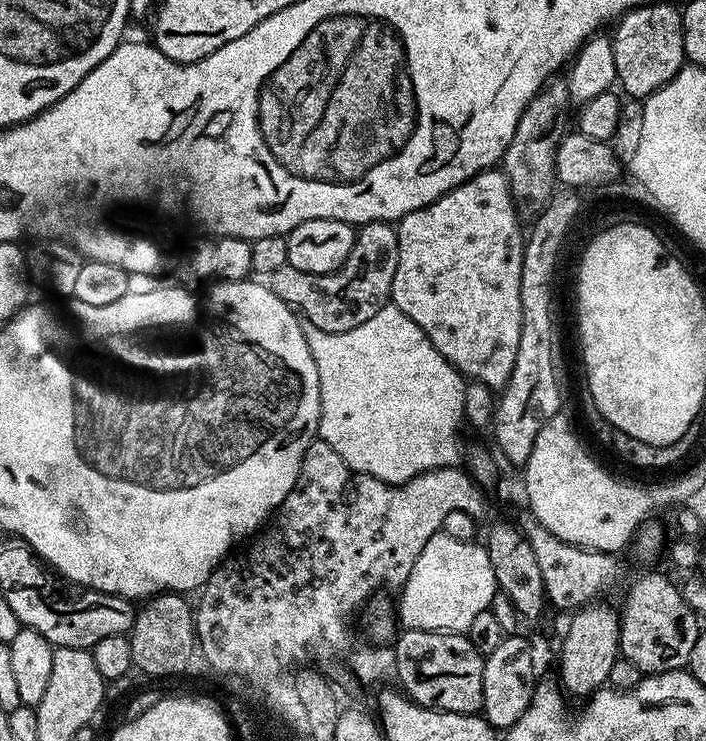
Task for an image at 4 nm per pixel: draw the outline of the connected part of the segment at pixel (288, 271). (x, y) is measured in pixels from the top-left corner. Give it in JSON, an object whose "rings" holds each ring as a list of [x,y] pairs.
{"rings":[[[375,220],[357,231],[354,246],[338,270],[330,274],[310,274],[287,264],[274,270],[266,283],[274,294],[278,294],[278,298],[299,310],[311,327],[323,332],[345,332],[374,318],[374,314],[389,303],[394,270],[398,270],[396,228],[391,223]]]}

